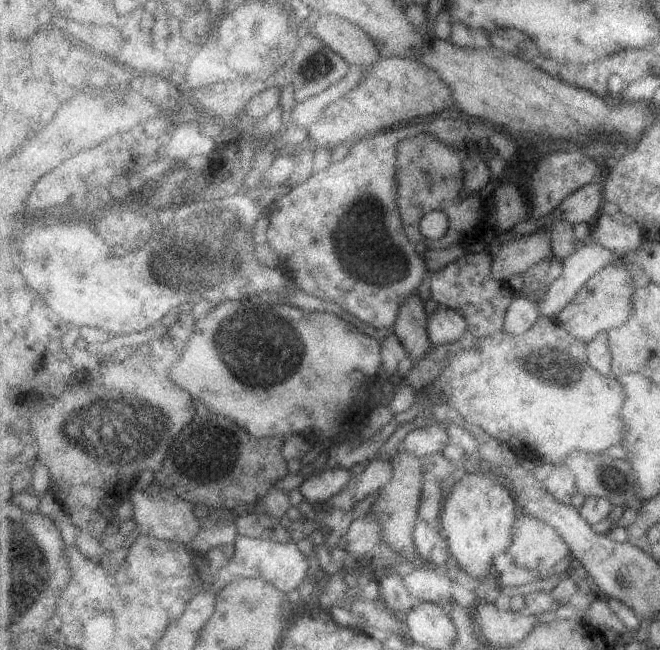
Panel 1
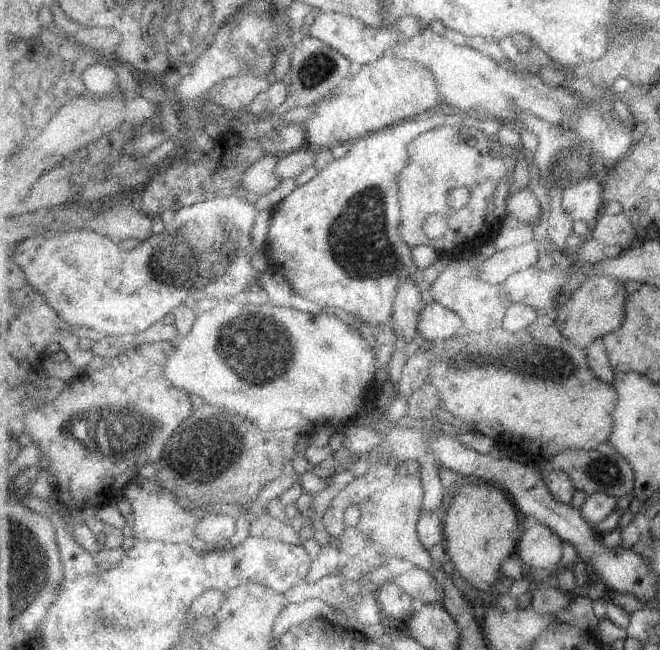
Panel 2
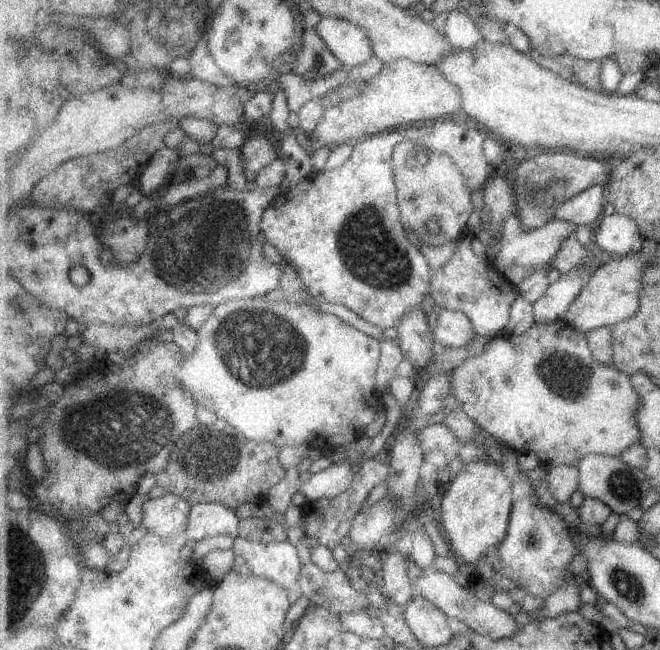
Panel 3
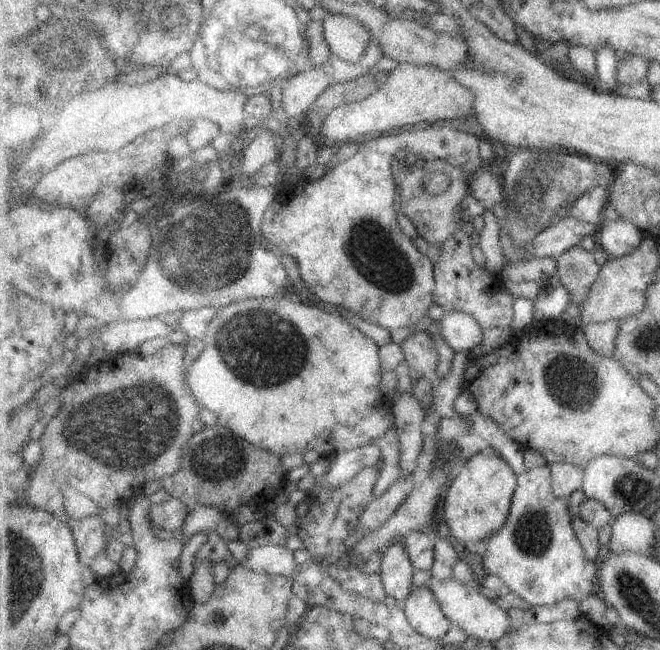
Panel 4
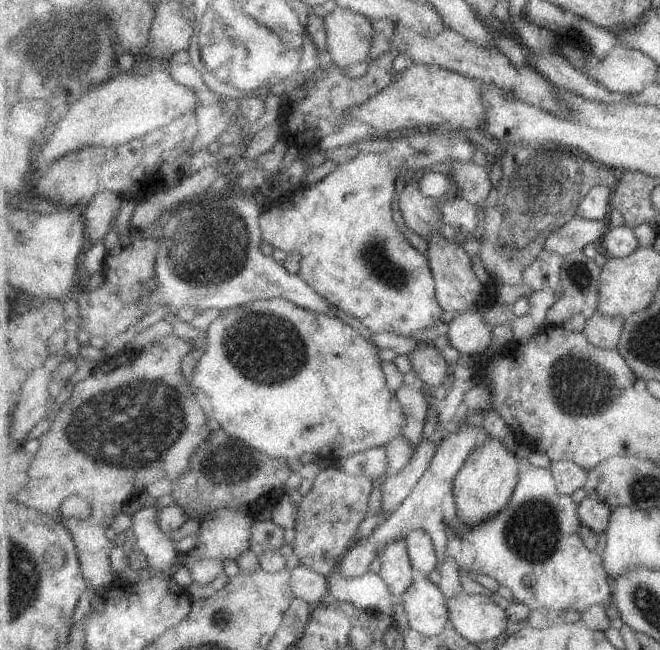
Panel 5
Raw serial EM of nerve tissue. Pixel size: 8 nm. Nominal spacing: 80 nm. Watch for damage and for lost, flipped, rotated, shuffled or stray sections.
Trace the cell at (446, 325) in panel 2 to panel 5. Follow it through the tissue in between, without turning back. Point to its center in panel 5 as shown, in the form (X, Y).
(469, 333)

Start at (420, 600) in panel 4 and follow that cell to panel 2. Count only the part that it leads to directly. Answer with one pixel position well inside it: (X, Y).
(431, 625)

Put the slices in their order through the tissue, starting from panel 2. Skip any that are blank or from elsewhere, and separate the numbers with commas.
2, 1, 3, 4, 5

